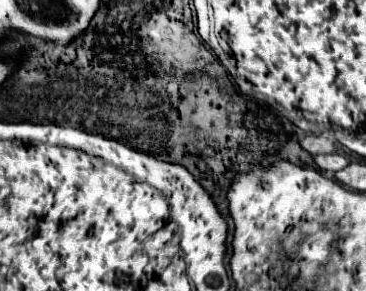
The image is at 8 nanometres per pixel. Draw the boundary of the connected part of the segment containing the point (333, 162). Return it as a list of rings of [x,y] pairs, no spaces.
[[[329,153],[329,155],[317,155],[313,157],[315,165],[321,167],[323,171],[339,171],[343,169],[345,165],[349,165],[349,159],[343,157],[343,155],[337,155],[337,153]]]

